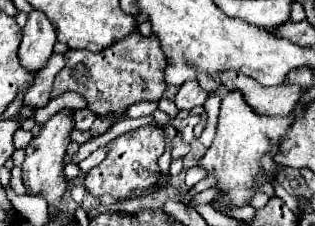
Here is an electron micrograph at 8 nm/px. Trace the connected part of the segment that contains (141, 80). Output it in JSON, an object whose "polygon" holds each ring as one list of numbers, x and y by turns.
{"polygon":[[138,29,126,35,124,39,112,43,100,53,92,51,80,51,70,49,66,51,66,67,56,75,52,97,58,97,66,91,76,91,88,101,88,109,94,111,94,115,118,115,118,119,124,119,126,107,148,101,148,99,160,99,166,83,164,83,164,69,166,69,166,55,160,49,160,39,150,33,144,37]]}

